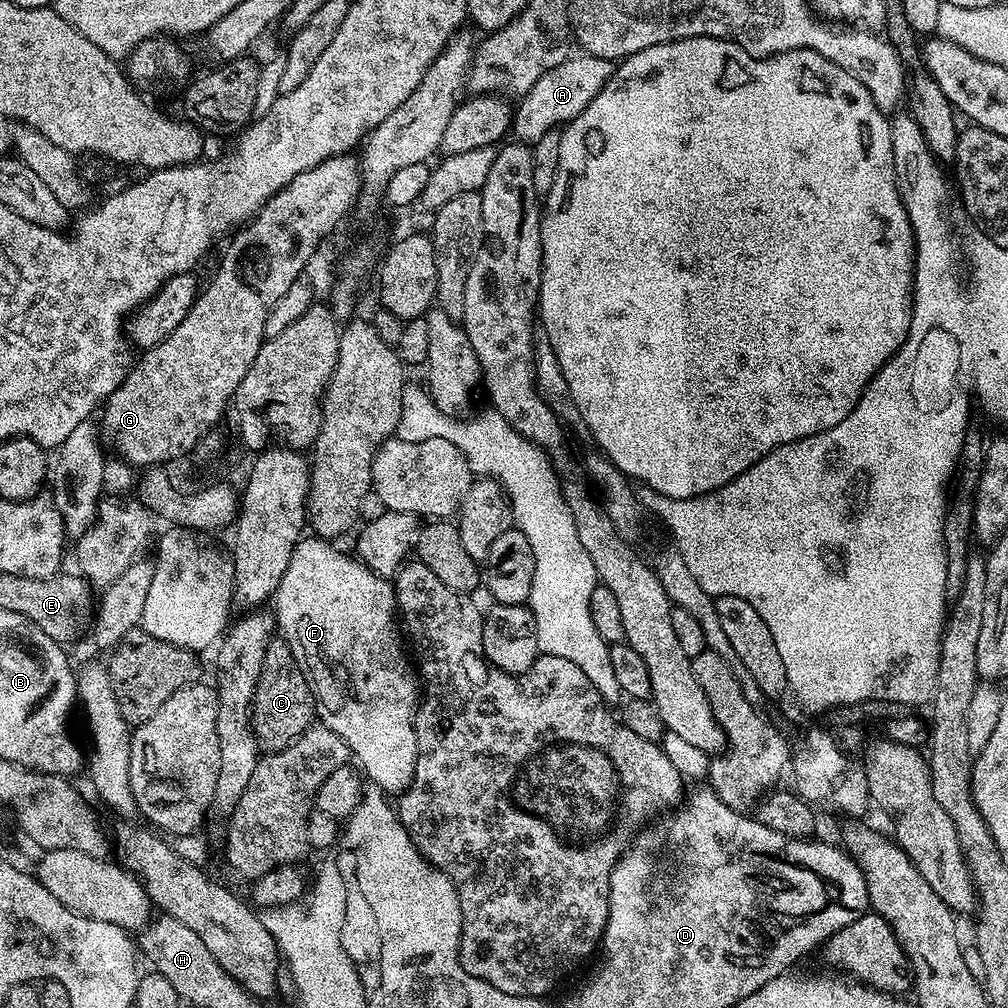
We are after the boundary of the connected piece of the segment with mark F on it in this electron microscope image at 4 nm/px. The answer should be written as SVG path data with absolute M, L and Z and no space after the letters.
M301 538L301 540L296 543L296 549L290 558L290 564L286 566L286 574L282 574L282 582L278 586L278 590L275 594L274 605L276 604L276 608L274 607L274 615L279 635L290 646L290 650L298 662L298 666L302 670L302 674L310 686L312 696L316 700L316 714L319 723L325 724L330 730L334 730L334 734L338 734L338 738L342 738L342 742L346 742L351 759L353 761L357 760L355 763L358 765L359 771L363 773L365 777L368 775L371 779L369 781L375 787L382 789L387 795L399 796L408 788L410 782L414 778L414 766L416 765L416 755L418 754L418 746L416 745L418 672L410 656L410 661L408 661L408 656L404 653L405 641L402 639L402 632L398 627L396 589L387 579L379 576L378 573L372 572L371 569L369 569L363 561L357 559L355 555L349 554L349 556L347 556L346 553L339 552L339 550L332 545L335 543L329 542L324 538L311 539L312 540Z

